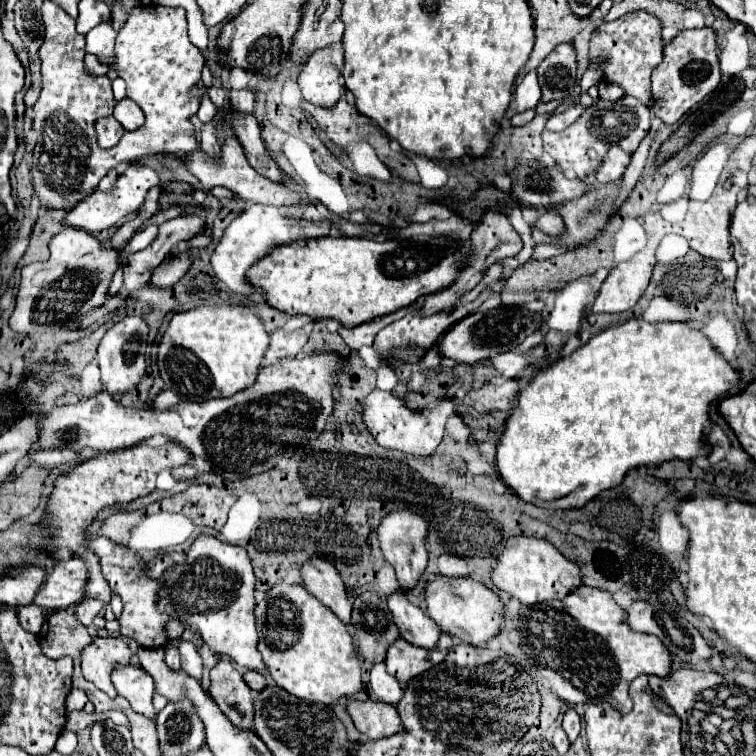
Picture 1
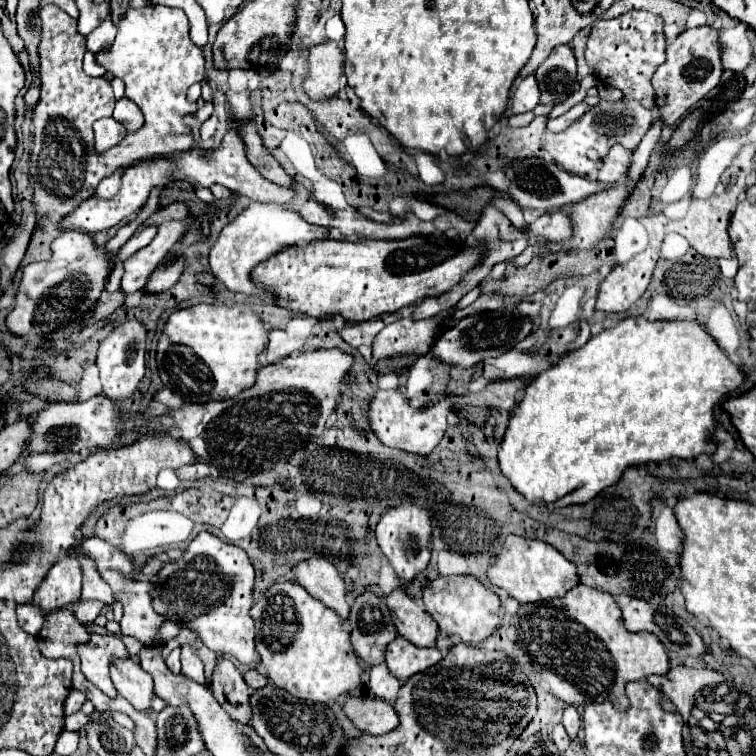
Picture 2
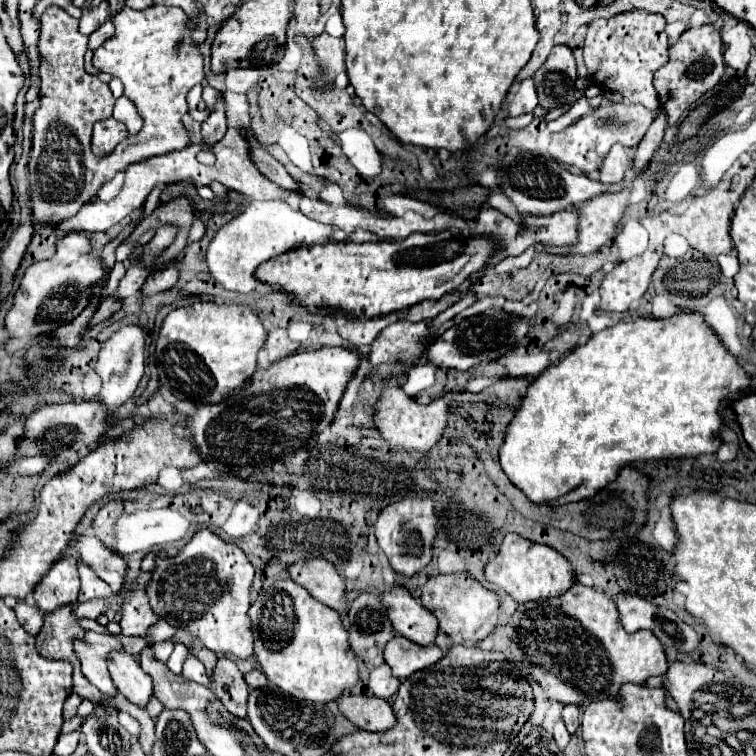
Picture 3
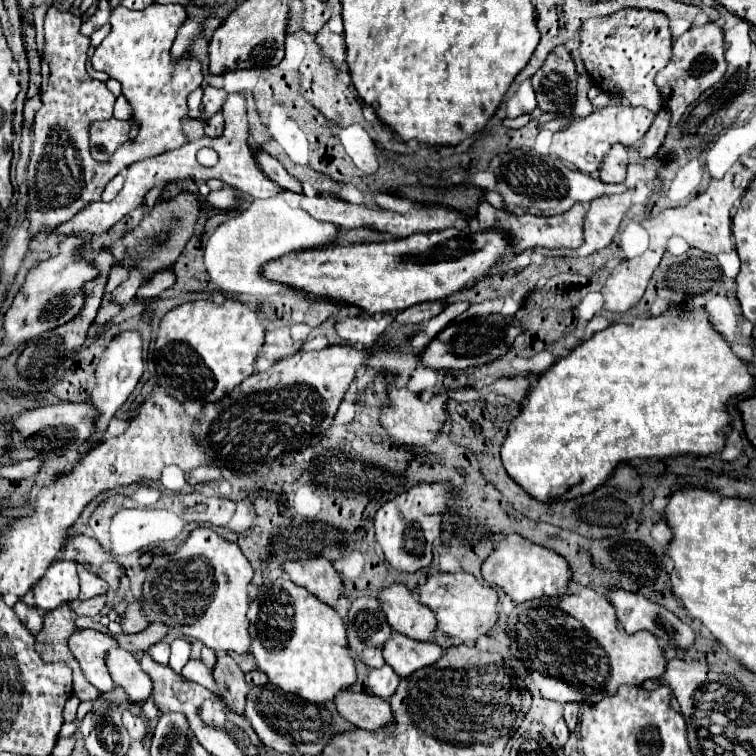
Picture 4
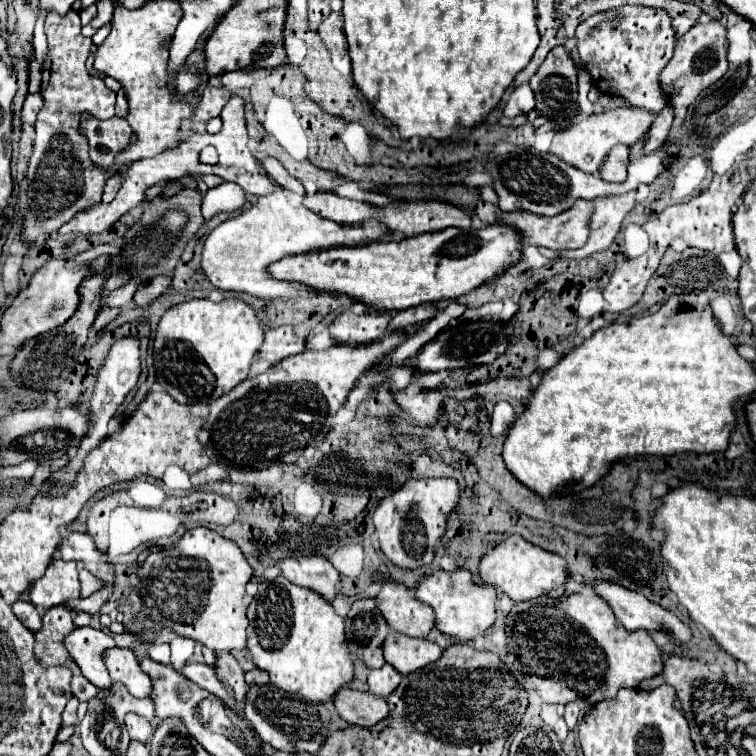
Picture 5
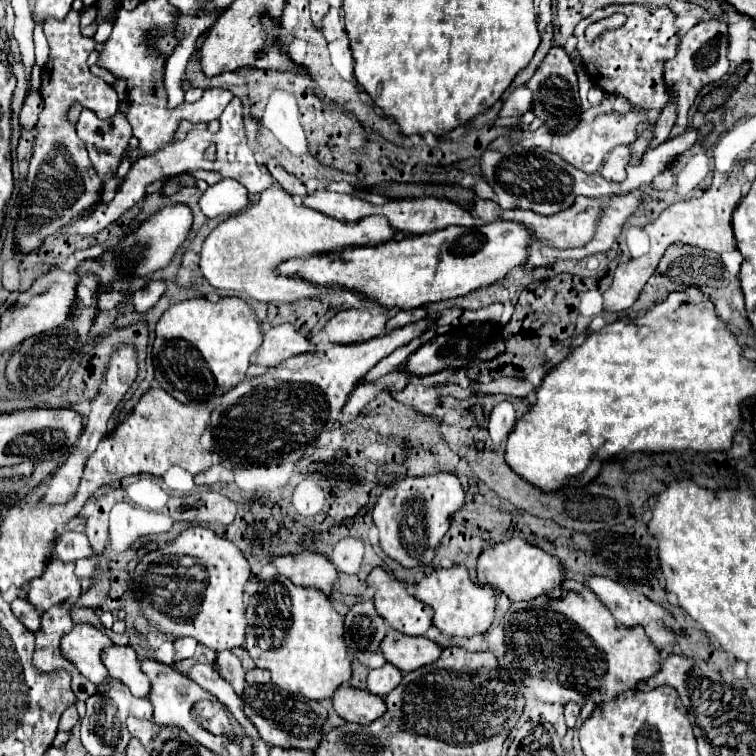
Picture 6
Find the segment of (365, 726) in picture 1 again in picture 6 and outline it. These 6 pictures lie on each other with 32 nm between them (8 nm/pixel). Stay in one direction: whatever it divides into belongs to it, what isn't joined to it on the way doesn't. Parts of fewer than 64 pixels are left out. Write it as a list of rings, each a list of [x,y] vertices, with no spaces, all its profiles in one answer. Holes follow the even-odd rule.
[[[340,686],[332,696],[332,704],[346,722],[356,724],[372,724],[386,712],[384,698],[350,686]]]

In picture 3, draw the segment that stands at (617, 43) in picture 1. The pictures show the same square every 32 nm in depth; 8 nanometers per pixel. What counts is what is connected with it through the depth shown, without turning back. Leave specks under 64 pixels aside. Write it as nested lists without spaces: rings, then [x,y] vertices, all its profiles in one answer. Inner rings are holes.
[[[646,10],[622,12],[608,20],[594,20],[588,24],[584,62],[590,76],[600,88],[616,90],[626,100],[646,106],[648,110],[658,110],[660,102],[652,86],[654,72],[668,62],[668,36],[664,32],[666,20],[660,14]]]

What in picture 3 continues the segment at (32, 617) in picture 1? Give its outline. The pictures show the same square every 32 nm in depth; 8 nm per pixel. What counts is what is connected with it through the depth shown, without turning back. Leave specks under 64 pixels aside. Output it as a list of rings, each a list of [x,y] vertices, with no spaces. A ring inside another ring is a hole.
[[[18,602],[14,610],[16,610],[16,616],[20,620],[20,626],[24,630],[28,630],[32,636],[36,636],[40,632],[40,628],[42,628],[44,614],[36,606],[28,606],[26,602]]]

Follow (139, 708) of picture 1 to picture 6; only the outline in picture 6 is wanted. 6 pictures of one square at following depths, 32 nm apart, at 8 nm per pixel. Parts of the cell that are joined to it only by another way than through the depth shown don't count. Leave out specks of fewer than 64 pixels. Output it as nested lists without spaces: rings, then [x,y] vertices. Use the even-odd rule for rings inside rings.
[[[110,646],[110,648],[104,648],[102,662],[108,668],[110,676],[114,680],[120,680],[122,684],[126,684],[128,690],[134,696],[138,696],[138,698],[148,696],[150,680],[140,670],[140,662],[138,662],[136,652],[134,652],[132,646]]]

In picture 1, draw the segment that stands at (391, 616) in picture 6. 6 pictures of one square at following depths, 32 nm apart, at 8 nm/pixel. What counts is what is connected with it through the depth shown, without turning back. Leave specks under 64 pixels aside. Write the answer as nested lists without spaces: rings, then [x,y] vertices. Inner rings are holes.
[[[400,590],[388,598],[388,608],[406,642],[420,648],[436,648],[440,628],[422,608],[412,604]]]

